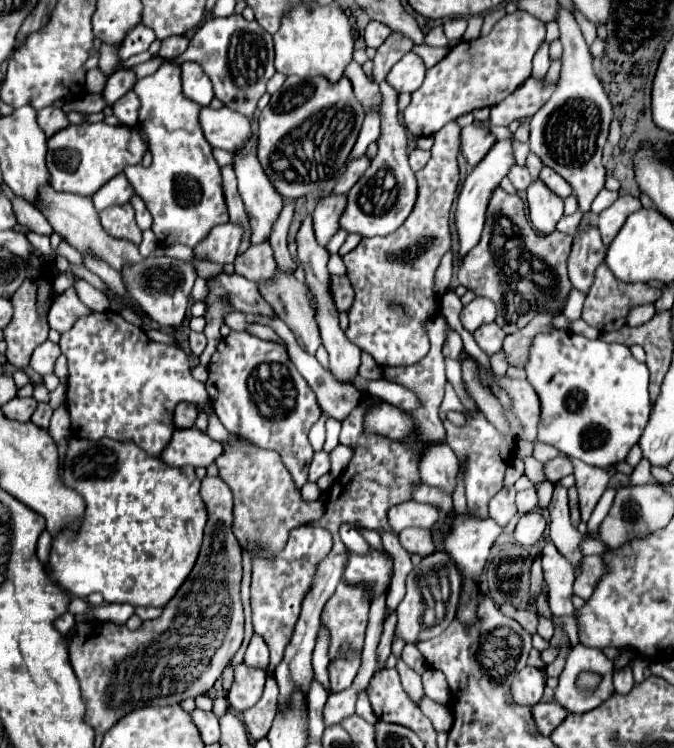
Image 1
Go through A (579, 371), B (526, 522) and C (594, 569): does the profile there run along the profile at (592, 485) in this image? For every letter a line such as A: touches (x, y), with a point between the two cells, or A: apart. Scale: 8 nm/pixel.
A: touches (586, 462)
B: apart
C: apart

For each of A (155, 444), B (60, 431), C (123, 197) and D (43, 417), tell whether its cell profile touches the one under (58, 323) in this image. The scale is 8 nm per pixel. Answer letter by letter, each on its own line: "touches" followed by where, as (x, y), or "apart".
A: touches (75, 321)
B: apart
C: apart
D: apart

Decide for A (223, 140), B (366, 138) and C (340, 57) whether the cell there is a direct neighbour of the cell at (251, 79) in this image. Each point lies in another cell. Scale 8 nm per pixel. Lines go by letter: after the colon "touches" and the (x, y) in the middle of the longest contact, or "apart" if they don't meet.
A: touches (236, 111)
B: apart
C: touches (274, 54)

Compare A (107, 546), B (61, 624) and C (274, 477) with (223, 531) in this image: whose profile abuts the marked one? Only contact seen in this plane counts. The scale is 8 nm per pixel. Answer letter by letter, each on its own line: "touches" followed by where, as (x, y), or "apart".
A: touches (199, 547)
B: touches (70, 628)
C: touches (232, 510)

